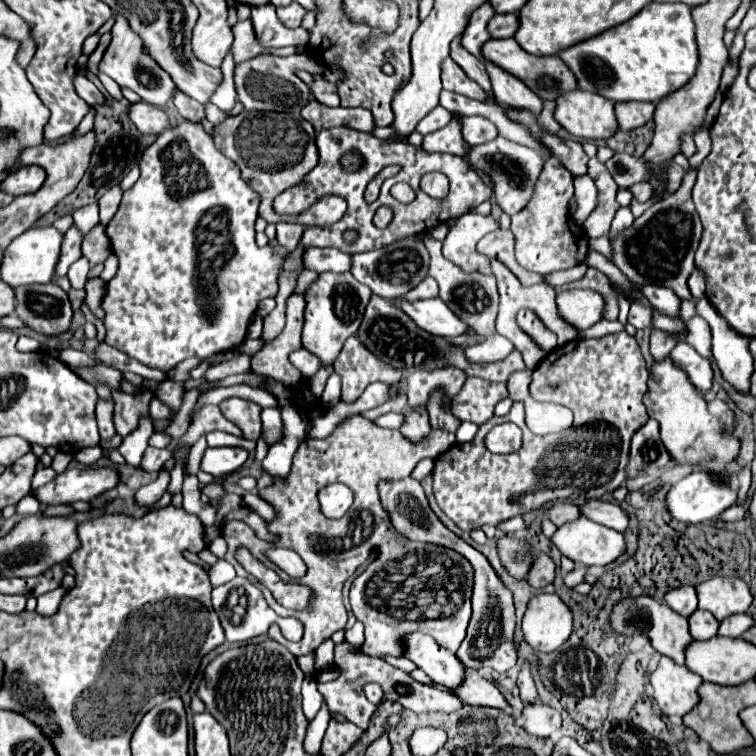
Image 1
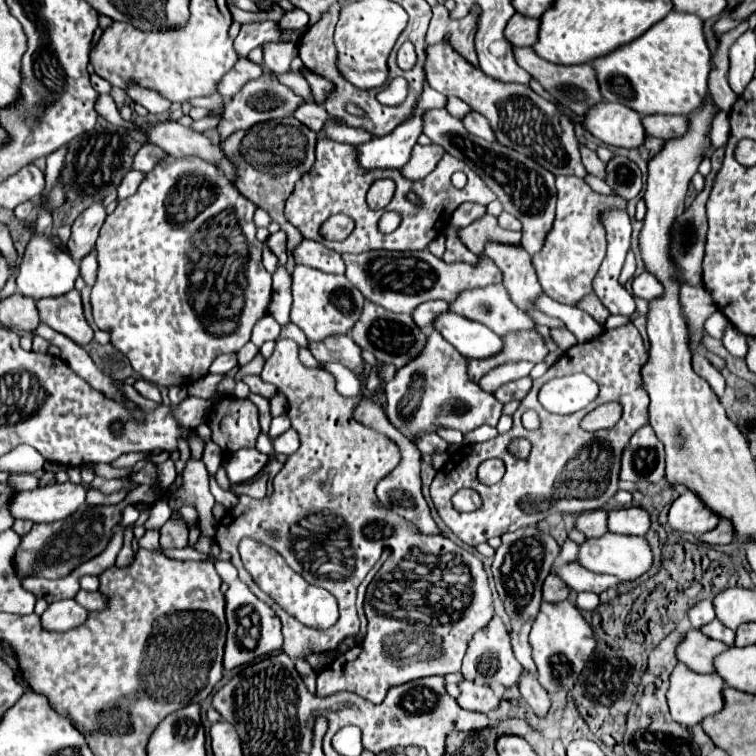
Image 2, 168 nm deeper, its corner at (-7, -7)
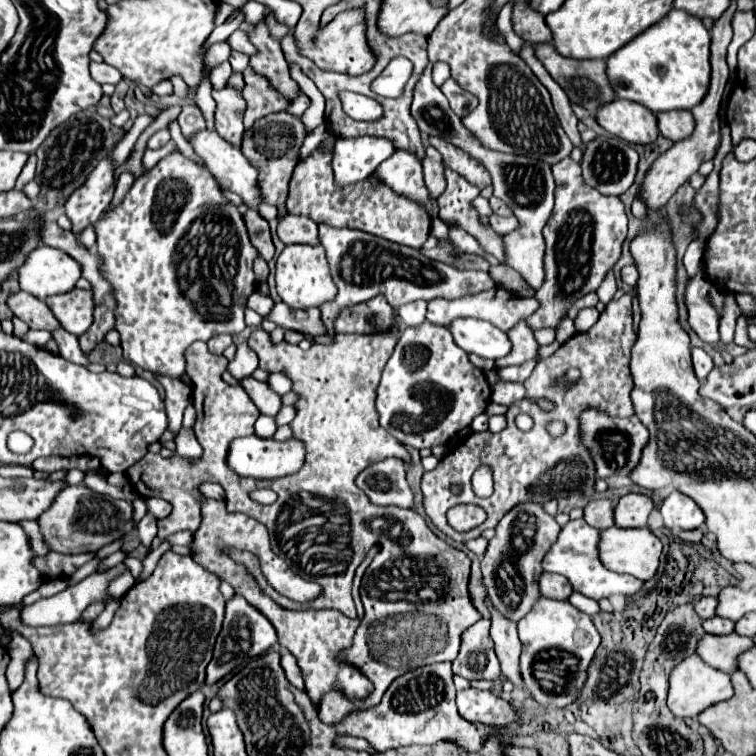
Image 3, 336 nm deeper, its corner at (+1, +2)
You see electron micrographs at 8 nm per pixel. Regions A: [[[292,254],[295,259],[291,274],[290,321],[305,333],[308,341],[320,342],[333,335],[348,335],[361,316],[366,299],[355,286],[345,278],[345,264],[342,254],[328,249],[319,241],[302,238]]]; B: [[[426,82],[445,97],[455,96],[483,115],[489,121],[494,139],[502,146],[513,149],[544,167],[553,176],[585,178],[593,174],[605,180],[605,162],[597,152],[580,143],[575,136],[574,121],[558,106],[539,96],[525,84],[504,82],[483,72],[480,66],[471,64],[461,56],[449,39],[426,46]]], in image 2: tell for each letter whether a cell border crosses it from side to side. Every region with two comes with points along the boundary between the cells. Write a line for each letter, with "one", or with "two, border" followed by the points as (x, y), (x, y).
A: two, border (297, 264), (313, 266), (329, 273), (343, 274)
B: two, border (580, 143), (578, 145), (580, 161), (587, 173)

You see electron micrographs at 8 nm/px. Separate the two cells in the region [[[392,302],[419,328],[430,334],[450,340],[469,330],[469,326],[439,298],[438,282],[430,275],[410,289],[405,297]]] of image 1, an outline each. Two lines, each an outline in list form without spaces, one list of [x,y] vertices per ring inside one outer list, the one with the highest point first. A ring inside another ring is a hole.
[[[430,275],[423,278],[415,288],[410,289],[409,292],[405,294],[405,298],[411,301],[435,297],[439,297],[439,285],[436,279]]]
[[[405,297],[392,301],[399,311],[418,325],[419,328],[442,338],[453,339],[469,330],[469,326],[451,312],[441,298],[407,300]]]

